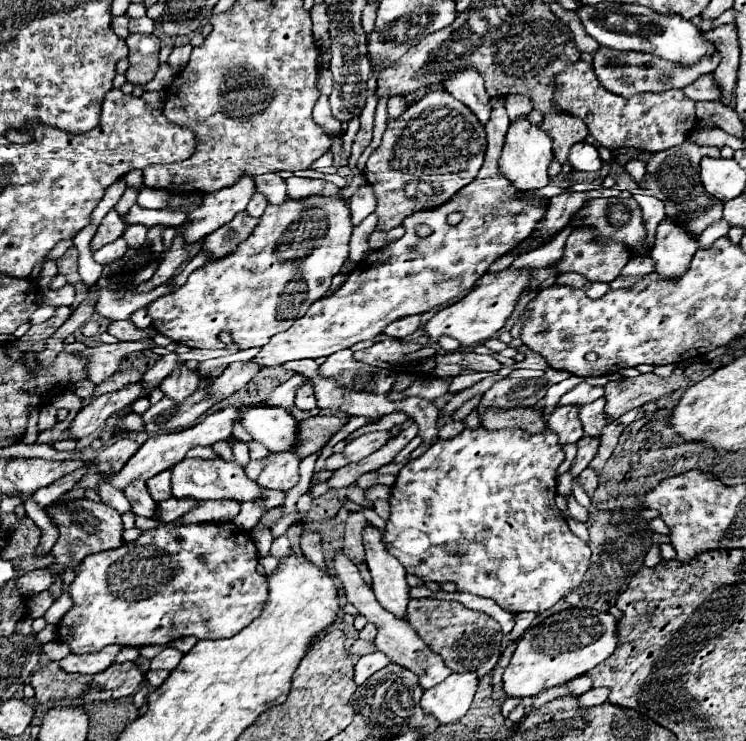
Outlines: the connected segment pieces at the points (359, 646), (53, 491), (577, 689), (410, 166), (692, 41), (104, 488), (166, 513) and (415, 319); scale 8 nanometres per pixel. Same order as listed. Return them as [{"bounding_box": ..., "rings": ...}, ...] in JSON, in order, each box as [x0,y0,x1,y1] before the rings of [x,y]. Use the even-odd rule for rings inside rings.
[{"bounding_box":[351,641,375,657],"rings":[[[355,641],[353,645],[351,645],[351,655],[357,655],[357,657],[361,657],[361,655],[367,655],[367,653],[373,653],[375,651],[375,647],[373,647],[373,643],[371,641]]]},{"bounding_box":[31,469,83,509],"rings":[[[79,469],[79,471],[75,471],[73,475],[67,475],[67,477],[59,479],[59,481],[55,481],[55,483],[51,483],[51,487],[41,487],[39,491],[35,491],[35,495],[31,495],[31,499],[33,499],[39,507],[45,509],[45,507],[49,507],[61,493],[69,491],[81,477],[83,477],[83,469]]]},{"bounding_box":[566,675,592,696],"rings":[[[582,675],[566,683],[566,686],[569,688],[569,691],[573,695],[579,696],[581,693],[588,691],[592,688],[592,680],[586,675]]]},{"bounding_box":[365,91,485,233],"rings":[[[445,91],[427,93],[421,101],[409,105],[399,119],[389,119],[383,141],[371,153],[365,167],[365,177],[377,197],[377,231],[387,233],[411,213],[429,211],[447,203],[447,199],[475,179],[483,163],[485,145],[485,127],[461,101]],[[423,111],[431,111],[431,131],[425,139],[417,137],[417,127],[407,129],[413,119],[425,115]]]},{"bounding_box":[577,3,717,67],"rings":[[[597,3],[597,5],[583,5],[577,11],[581,23],[585,25],[587,33],[599,41],[603,47],[611,47],[617,51],[643,51],[657,55],[661,59],[669,59],[673,63],[691,67],[699,63],[699,59],[717,53],[715,43],[705,39],[705,33],[693,25],[689,19],[683,19],[681,15],[657,15],[657,11],[651,11],[641,5],[627,5],[627,3]],[[621,13],[629,21],[635,21],[635,27],[613,27],[613,15]]]},{"bounding_box":[99,483,131,513],"rings":[[[101,483],[101,485],[99,485],[99,497],[101,497],[101,501],[103,501],[105,505],[113,507],[113,509],[119,511],[119,513],[131,511],[131,503],[129,503],[129,499],[125,497],[125,493],[119,491],[119,489],[113,489],[113,487],[107,485],[107,483]]]},{"bounding_box":[155,497,199,523],"rings":[[[171,497],[171,499],[163,501],[163,503],[159,503],[155,517],[161,519],[163,523],[171,523],[171,521],[179,519],[181,515],[189,513],[197,503],[199,501],[193,501],[193,499],[175,499],[175,497]]]},{"bounding_box":[385,315,421,339],"rings":[[[407,315],[407,317],[401,317],[401,319],[393,321],[393,323],[389,323],[389,325],[385,327],[385,333],[387,333],[389,337],[401,339],[401,337],[411,335],[411,333],[419,327],[419,323],[421,323],[419,315]]]}]

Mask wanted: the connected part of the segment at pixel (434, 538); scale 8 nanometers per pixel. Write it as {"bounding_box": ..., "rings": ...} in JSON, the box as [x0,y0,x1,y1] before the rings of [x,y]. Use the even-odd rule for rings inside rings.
{"bounding_box":[381,427,589,613],"rings":[[[483,427],[479,429],[465,429],[453,439],[437,439],[421,457],[409,461],[397,475],[397,483],[393,485],[389,503],[391,503],[391,519],[387,519],[385,529],[381,531],[381,539],[387,547],[387,551],[399,559],[399,563],[405,567],[407,573],[421,577],[423,581],[435,581],[435,583],[445,583],[453,581],[457,585],[457,591],[473,593],[479,597],[489,597],[493,599],[501,609],[509,613],[521,613],[521,611],[535,611],[541,613],[549,607],[553,607],[561,597],[565,597],[569,591],[581,585],[585,571],[589,569],[589,545],[575,537],[569,529],[569,525],[563,521],[563,513],[555,505],[555,479],[557,479],[557,467],[565,459],[563,447],[559,445],[559,439],[553,431],[545,429],[539,435],[531,435],[529,431],[523,431],[519,427],[515,429],[501,429],[501,431],[487,431]]]}

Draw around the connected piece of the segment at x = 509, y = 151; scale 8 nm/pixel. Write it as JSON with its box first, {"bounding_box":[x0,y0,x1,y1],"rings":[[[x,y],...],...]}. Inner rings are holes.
{"bounding_box":[499,119,553,191],"rings":[[[519,119],[511,123],[505,137],[503,153],[499,159],[499,171],[517,191],[533,191],[533,189],[545,187],[549,183],[547,167],[551,159],[553,159],[551,139],[545,131],[541,131],[537,125],[531,125],[527,119]]]}

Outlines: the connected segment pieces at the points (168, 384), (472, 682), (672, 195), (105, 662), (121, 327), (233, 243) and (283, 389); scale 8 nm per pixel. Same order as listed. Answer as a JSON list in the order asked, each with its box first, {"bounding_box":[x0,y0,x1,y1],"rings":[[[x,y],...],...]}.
[{"bounding_box":[159,365,201,403],"rings":[[[179,365],[173,369],[169,377],[163,379],[159,385],[165,397],[171,397],[175,403],[183,403],[187,397],[191,397],[201,383],[201,375],[197,371],[187,369],[185,365]]]},{"bounding_box":[421,673,477,725],"rings":[[[451,673],[439,685],[427,689],[421,697],[423,711],[431,713],[439,725],[449,725],[461,719],[477,691],[477,675],[475,673]]]},{"bounding_box":[637,137,723,239],"rings":[[[687,137],[685,143],[681,143],[679,147],[671,147],[659,153],[649,153],[647,175],[643,177],[637,189],[637,193],[645,193],[655,199],[661,199],[665,203],[667,217],[677,221],[685,231],[689,231],[693,239],[699,239],[699,235],[709,225],[719,221],[723,211],[723,203],[713,195],[709,195],[699,181],[699,161],[703,157],[719,157],[719,147],[697,145],[691,137]]]},{"bounding_box":[59,645,123,673],"rings":[[[107,645],[101,651],[89,654],[73,654],[63,657],[59,661],[61,669],[67,673],[99,673],[105,671],[117,657],[117,653],[123,647],[119,645]]]},{"bounding_box":[107,321,153,341],"rings":[[[111,321],[107,327],[107,333],[117,337],[119,341],[145,341],[153,339],[153,335],[145,329],[135,327],[131,321]]]},{"bounding_box":[203,213,257,259],"rings":[[[239,213],[235,215],[235,219],[231,219],[231,223],[227,223],[227,227],[219,227],[219,231],[207,235],[203,241],[203,249],[211,251],[211,259],[225,257],[235,251],[235,247],[253,231],[255,225],[257,219],[249,217],[247,213]]]},{"bounding_box":[265,375,303,409],"rings":[[[293,375],[289,381],[281,383],[269,399],[265,399],[265,405],[275,405],[275,407],[283,407],[283,409],[291,409],[293,401],[295,401],[295,391],[303,385],[303,375]]]}]

